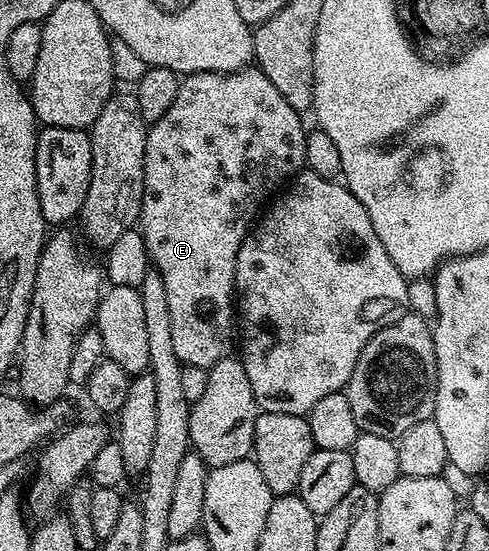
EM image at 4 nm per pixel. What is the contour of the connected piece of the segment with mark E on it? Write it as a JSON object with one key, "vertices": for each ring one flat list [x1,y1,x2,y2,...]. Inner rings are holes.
{"vertices":[[248,68,232,74,201,72,186,75,180,81,177,88,177,98,170,105,169,110,165,112,165,116,149,126,145,140,143,203,141,204,138,225,141,227,145,248,151,258,152,267,158,270,161,280,165,280,165,296,169,299,169,324,173,324,173,352,177,352,177,356,184,366,206,366,209,368,228,357,230,350,227,349,231,346,231,326,233,330,233,295,235,294,237,252,244,240,247,239,257,215,264,209,268,199,284,183,294,179,295,175,304,169,308,131,303,130,303,122,299,118,302,118,300,111,289,108,289,103,283,99,281,92,277,92,277,88,273,88,269,76,265,76,257,68]]}

